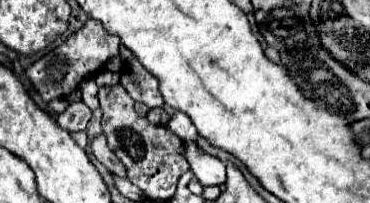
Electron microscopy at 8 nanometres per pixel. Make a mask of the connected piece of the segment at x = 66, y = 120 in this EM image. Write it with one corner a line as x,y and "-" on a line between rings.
74,101
66,107
64,113
58,115
58,125
66,131
84,131
88,121
90,121
92,111
82,103
82,101

